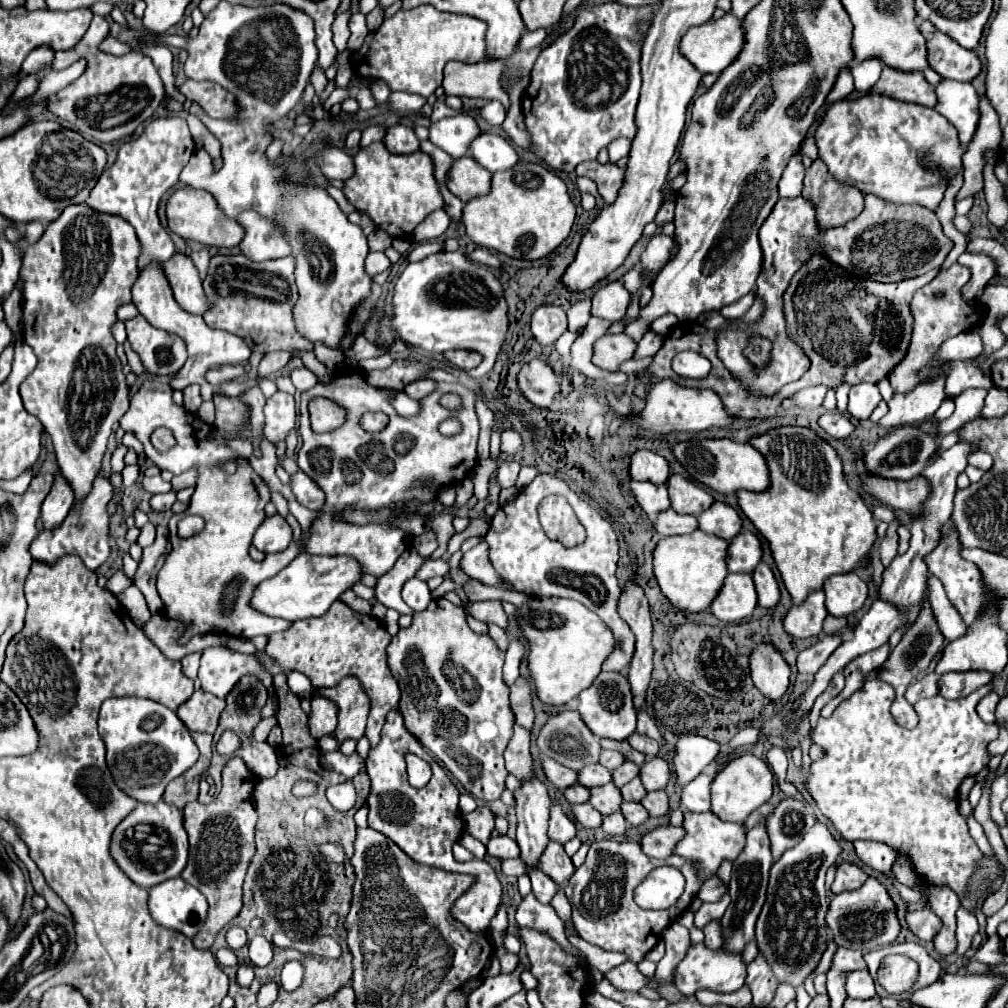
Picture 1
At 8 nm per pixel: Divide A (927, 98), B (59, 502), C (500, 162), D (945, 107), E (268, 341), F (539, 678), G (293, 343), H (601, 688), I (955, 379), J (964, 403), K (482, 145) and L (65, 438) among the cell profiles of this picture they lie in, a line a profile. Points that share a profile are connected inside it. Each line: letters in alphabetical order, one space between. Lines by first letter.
A
B
C K
D
E G
F
H
I
J
L

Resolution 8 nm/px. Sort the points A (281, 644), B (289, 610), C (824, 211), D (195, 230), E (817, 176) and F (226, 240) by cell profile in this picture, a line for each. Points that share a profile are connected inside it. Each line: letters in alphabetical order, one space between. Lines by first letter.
A
B
C E
D F

